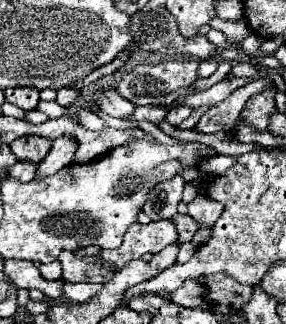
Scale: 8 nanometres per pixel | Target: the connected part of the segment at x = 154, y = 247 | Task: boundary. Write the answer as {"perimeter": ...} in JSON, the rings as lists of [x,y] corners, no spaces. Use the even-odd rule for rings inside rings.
{"perimeter":[[[168,219],[148,223],[148,225],[136,223],[136,225],[130,225],[130,229],[126,231],[126,237],[118,249],[114,249],[114,251],[104,249],[104,251],[100,251],[100,257],[106,265],[120,269],[128,261],[140,259],[148,251],[158,253],[170,243],[176,243],[176,227]]]}

